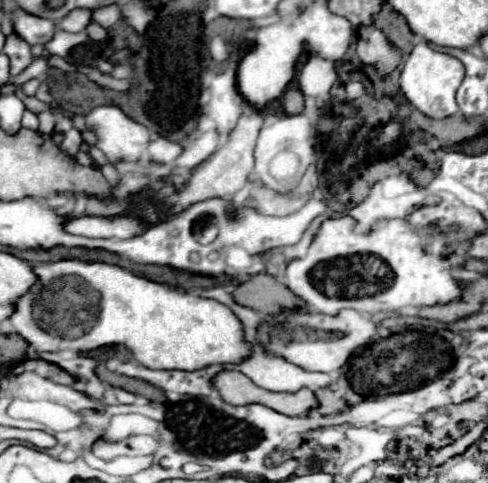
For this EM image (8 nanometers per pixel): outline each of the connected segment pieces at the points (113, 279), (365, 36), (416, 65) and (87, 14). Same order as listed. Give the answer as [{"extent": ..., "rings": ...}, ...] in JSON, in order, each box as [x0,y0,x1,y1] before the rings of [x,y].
[{"extent":[12,260,252,370],"rings":[[[60,260],[60,262],[48,262],[48,264],[38,264],[34,266],[34,272],[38,276],[38,282],[32,286],[32,290],[28,294],[24,294],[18,302],[16,302],[16,312],[12,314],[12,326],[16,328],[16,332],[30,342],[30,346],[34,346],[36,350],[48,350],[48,352],[58,352],[58,350],[80,350],[80,352],[92,352],[104,346],[126,346],[128,350],[132,350],[134,360],[138,360],[142,366],[146,368],[158,368],[158,370],[202,370],[206,366],[212,364],[238,364],[244,362],[246,358],[250,358],[252,354],[252,344],[246,342],[244,338],[244,328],[242,322],[238,320],[238,316],[224,304],[216,302],[216,300],[208,300],[208,298],[200,298],[200,296],[192,296],[184,290],[176,290],[170,288],[166,284],[158,284],[140,276],[134,276],[132,272],[120,268],[120,266],[112,266],[112,264],[100,264],[100,262],[82,262],[82,260]]]},{"extent":[356,26,400,76],"rings":[[[374,26],[358,30],[356,50],[358,50],[358,58],[364,64],[374,66],[380,76],[390,74],[400,62],[400,52],[390,44],[384,32]]]},{"extent":[400,42,464,118],"rings":[[[418,42],[414,46],[414,50],[410,52],[402,76],[400,76],[400,88],[404,92],[404,96],[408,98],[410,104],[414,104],[422,114],[430,116],[430,118],[448,118],[458,114],[458,104],[456,104],[456,90],[462,84],[464,78],[464,66],[460,60],[456,60],[450,54],[444,52],[436,52],[428,46],[428,42]]]},{"extent":[58,10,92,32],"rings":[[[72,10],[58,22],[58,28],[66,32],[84,32],[90,22],[92,22],[92,10]]]}]

